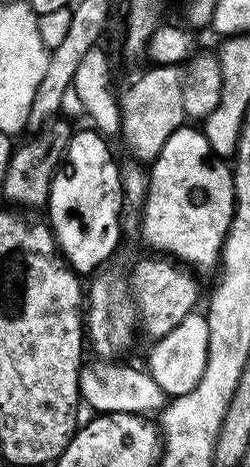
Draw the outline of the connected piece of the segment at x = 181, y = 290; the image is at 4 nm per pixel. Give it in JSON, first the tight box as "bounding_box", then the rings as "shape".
{"bounding_box":[130,256,198,340],"shape":[[[150,256],[130,274],[130,290],[134,293],[134,302],[138,305],[138,318],[142,326],[157,340],[168,336],[180,320],[195,313],[198,302],[198,282],[189,269],[183,268],[177,261],[166,256]]]}

